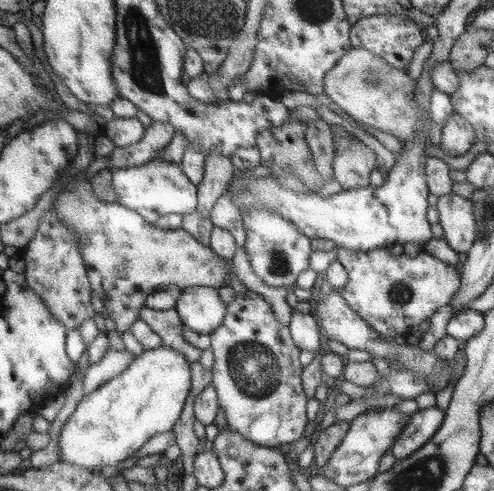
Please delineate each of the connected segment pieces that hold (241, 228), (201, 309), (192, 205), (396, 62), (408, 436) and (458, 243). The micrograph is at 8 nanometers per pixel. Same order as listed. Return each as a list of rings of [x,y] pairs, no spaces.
[[[229,190],[220,196],[213,206],[211,221],[213,222],[213,226],[229,230],[232,236],[234,236],[238,248],[245,247],[247,236],[242,211],[239,210],[237,204],[233,201],[233,196],[231,196]]]
[[[188,287],[180,295],[175,309],[179,317],[194,332],[211,334],[227,313],[227,304],[214,287]]]
[[[154,159],[137,167],[124,167],[117,163],[111,171],[113,187],[119,198],[117,202],[135,210],[154,226],[157,226],[158,219],[165,214],[188,214],[197,207],[197,184],[184,174],[180,164]]]
[[[392,14],[366,16],[351,24],[350,43],[352,47],[366,48],[372,54],[382,57],[388,64],[403,68],[403,70],[409,68],[416,48],[422,46],[426,40],[424,30],[412,20],[404,20],[402,16]]]
[[[436,405],[428,409],[419,409],[409,415],[408,424],[404,427],[402,435],[398,436],[390,449],[395,459],[402,461],[412,457],[414,452],[424,447],[440,430],[444,417],[444,412]]]
[[[456,193],[438,197],[439,222],[446,233],[446,242],[457,253],[467,253],[476,239],[477,222],[474,203]]]

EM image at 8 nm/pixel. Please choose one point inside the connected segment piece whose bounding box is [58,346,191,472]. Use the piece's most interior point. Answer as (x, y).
(109, 425)

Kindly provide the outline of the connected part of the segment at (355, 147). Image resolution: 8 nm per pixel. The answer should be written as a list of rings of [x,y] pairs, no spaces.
[[[331,125],[335,155],[332,168],[344,190],[370,185],[370,173],[378,168],[377,154],[340,125]]]

